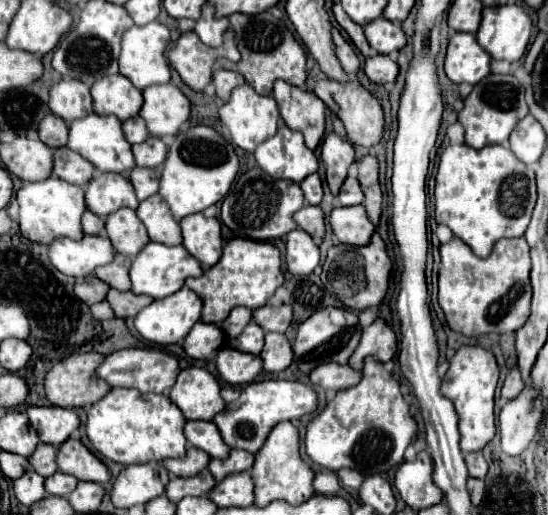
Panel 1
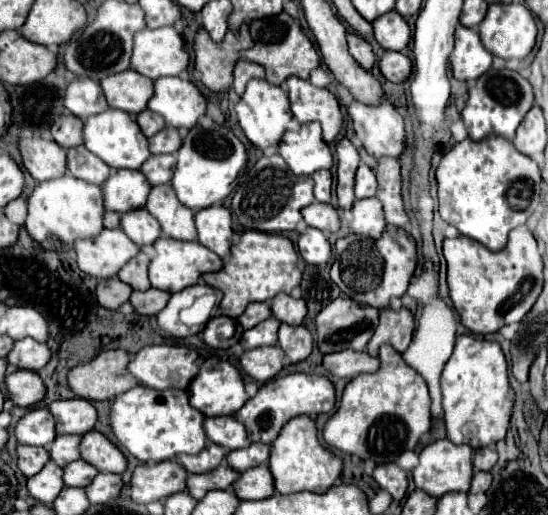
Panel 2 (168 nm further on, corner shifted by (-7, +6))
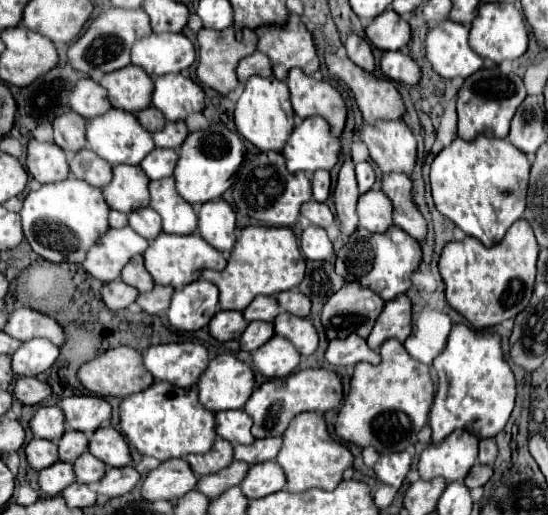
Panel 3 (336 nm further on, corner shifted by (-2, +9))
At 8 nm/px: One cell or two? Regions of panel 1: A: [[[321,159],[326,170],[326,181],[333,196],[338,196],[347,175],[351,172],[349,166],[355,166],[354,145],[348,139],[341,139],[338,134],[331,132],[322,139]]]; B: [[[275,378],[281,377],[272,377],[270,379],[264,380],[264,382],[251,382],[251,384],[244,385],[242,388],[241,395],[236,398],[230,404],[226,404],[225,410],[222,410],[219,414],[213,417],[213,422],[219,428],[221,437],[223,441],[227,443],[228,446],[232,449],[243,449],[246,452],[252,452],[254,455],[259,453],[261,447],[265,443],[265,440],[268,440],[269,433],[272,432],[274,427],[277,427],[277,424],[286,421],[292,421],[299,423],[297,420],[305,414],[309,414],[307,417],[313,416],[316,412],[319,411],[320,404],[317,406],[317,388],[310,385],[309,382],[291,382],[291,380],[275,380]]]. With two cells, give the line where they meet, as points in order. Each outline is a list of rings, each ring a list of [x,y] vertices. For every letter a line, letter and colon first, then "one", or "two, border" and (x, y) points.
A: one
B: one

